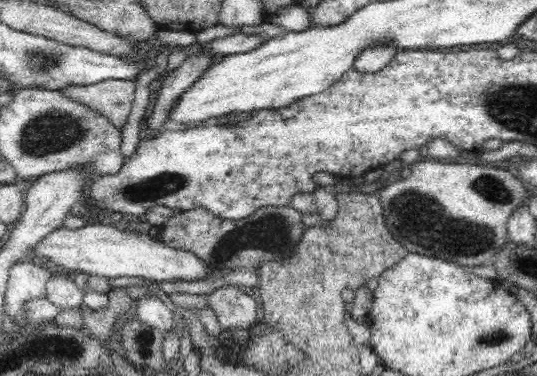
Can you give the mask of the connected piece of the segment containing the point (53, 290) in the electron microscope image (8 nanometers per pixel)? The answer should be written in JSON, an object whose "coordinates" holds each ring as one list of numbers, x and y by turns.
{"coordinates":[[59,272,57,275,49,277,45,284,44,296,59,310,81,308,84,292,78,289,73,278,73,274]]}

